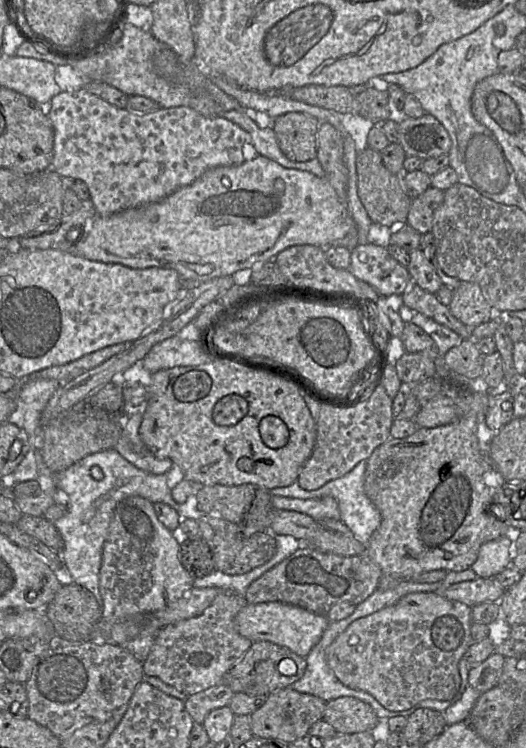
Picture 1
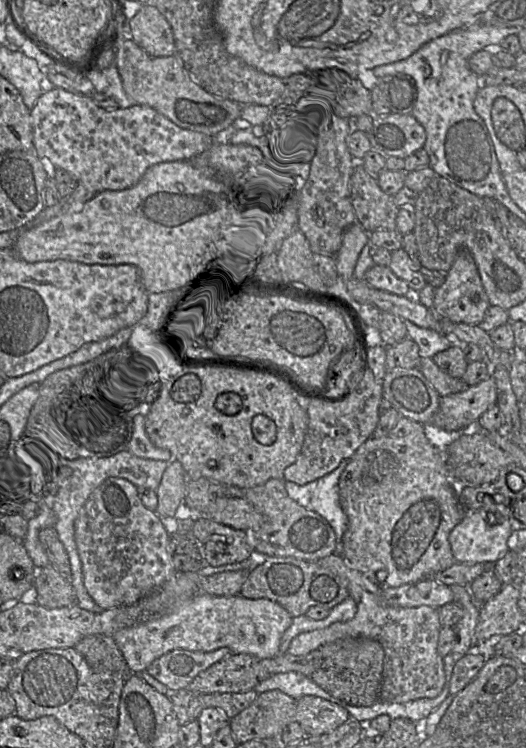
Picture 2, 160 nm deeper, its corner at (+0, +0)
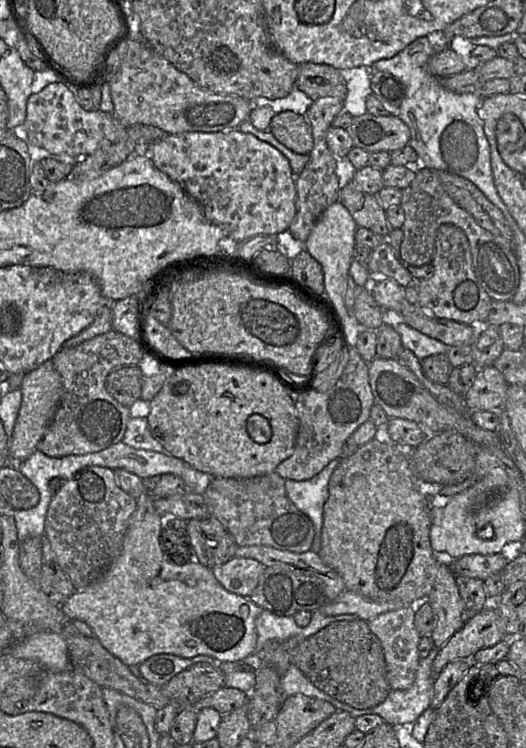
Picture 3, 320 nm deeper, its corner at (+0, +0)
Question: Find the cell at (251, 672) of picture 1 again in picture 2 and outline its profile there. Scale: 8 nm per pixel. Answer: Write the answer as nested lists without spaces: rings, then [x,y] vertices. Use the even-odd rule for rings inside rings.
[[[338,552],[321,558],[317,562],[320,566],[339,575],[347,584],[349,596],[357,605],[357,612],[353,618],[333,623],[323,629],[301,633],[291,641],[287,653],[278,654],[273,658],[260,659],[246,653],[230,653],[200,672],[189,684],[188,689],[201,694],[241,693],[253,690],[259,683],[274,674],[294,671],[310,678],[331,696],[356,707],[378,703],[405,703],[439,695],[445,685],[446,675],[443,657],[437,651],[442,628],[437,608],[431,606],[405,608],[389,605],[383,599],[383,587],[350,566]]]

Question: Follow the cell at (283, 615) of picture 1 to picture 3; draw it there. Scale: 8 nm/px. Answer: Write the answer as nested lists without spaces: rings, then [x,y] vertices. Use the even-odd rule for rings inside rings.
[[[145,494],[144,497],[137,500],[138,506],[135,513],[131,517],[125,532],[120,554],[99,580],[82,590],[76,590],[69,597],[69,599],[67,599],[64,604],[61,605],[61,609],[66,618],[68,620],[80,620],[89,625],[93,630],[94,636],[100,641],[100,643],[127,666],[139,665],[149,657],[156,654],[173,654],[182,658],[192,658],[198,655],[207,655],[213,657],[218,662],[236,662],[253,654],[257,641],[255,620],[263,608],[255,604],[248,597],[243,597],[227,591],[215,578],[212,568],[208,568],[196,560],[190,561],[183,565],[177,565],[168,561],[161,549],[160,544],[162,519],[165,517],[162,517],[157,513],[153,503],[154,499],[155,498],[151,495]]]

